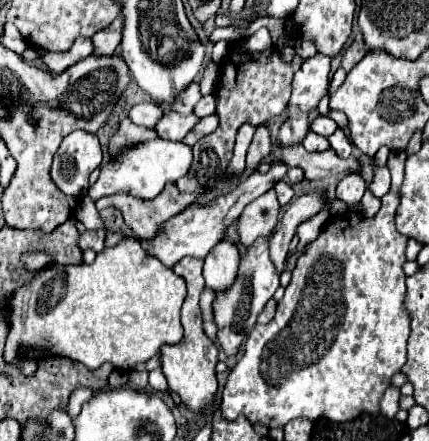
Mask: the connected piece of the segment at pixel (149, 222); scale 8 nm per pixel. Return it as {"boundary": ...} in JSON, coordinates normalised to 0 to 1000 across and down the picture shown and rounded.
{"boundary":[[[394,413],[394,417],[385,417],[380,435],[357,454],[329,454],[329,449],[287,440],[287,444],[235,449],[221,458],[221,467],[226,467],[226,476],[254,472],[254,467],[282,476],[287,499],[310,522],[315,540],[347,544],[347,540],[357,540],[357,531],[385,499],[394,499],[399,490],[408,490],[413,481],[422,481],[427,472],[450,463],[455,449],[459,449],[459,440],[417,435],[408,413]]]}

